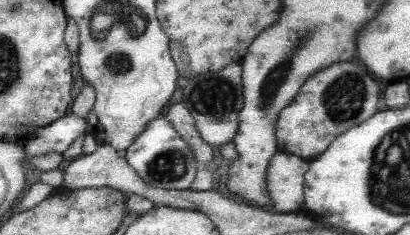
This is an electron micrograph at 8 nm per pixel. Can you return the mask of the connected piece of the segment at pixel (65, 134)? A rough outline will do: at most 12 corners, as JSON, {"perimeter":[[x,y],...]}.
{"perimeter":[[67,113],[23,146],[29,156],[62,154],[86,134],[86,119]]}

